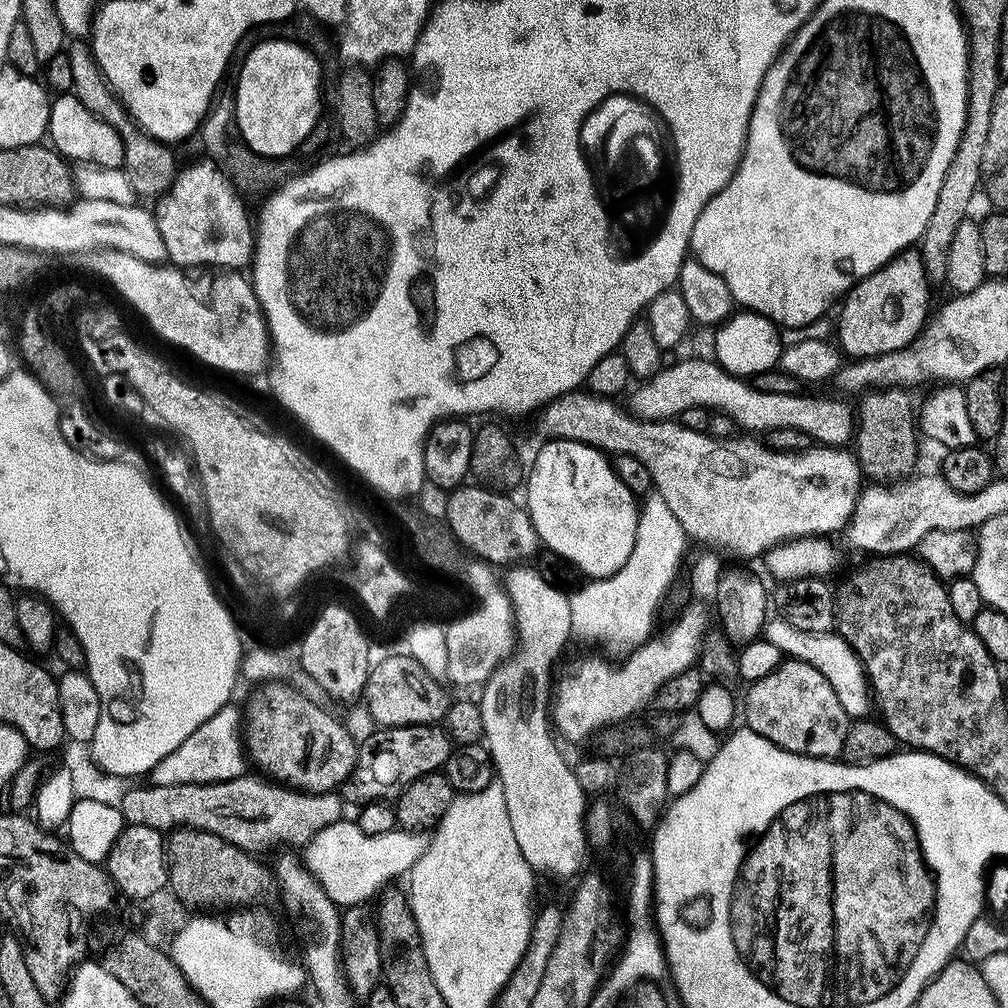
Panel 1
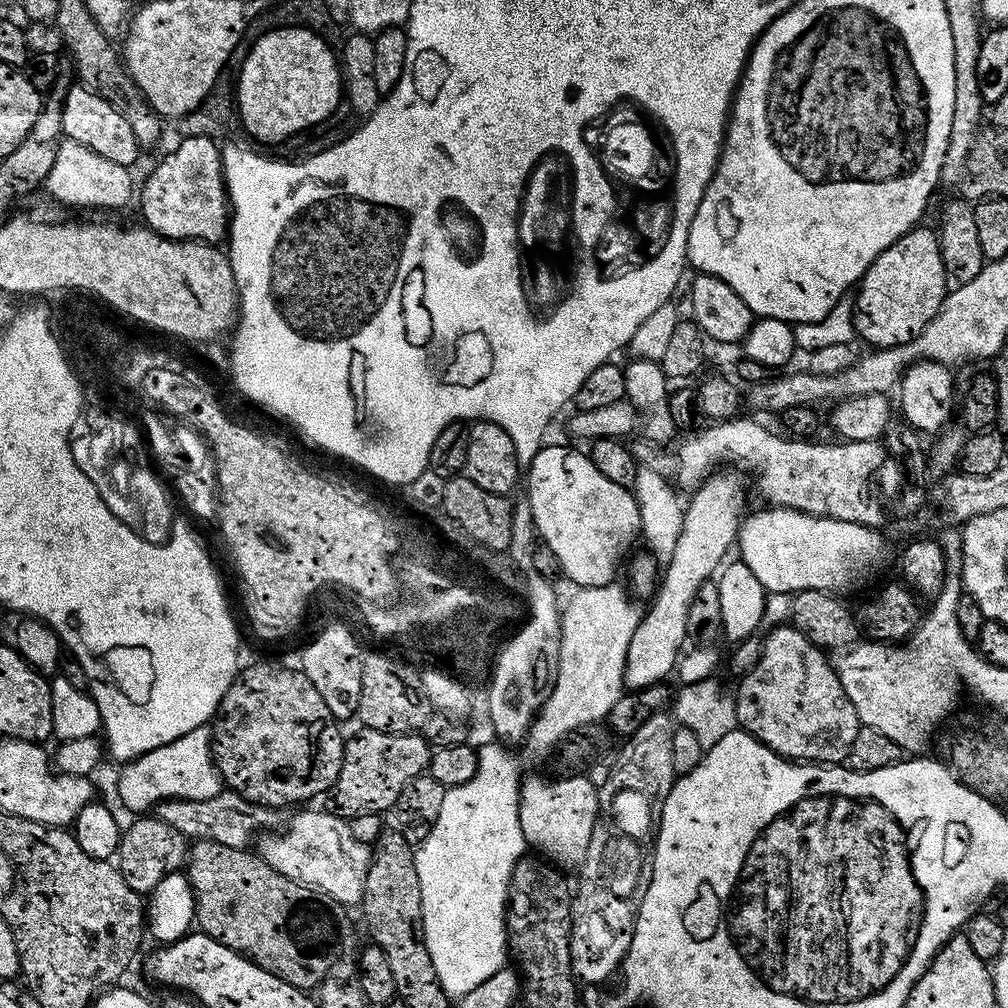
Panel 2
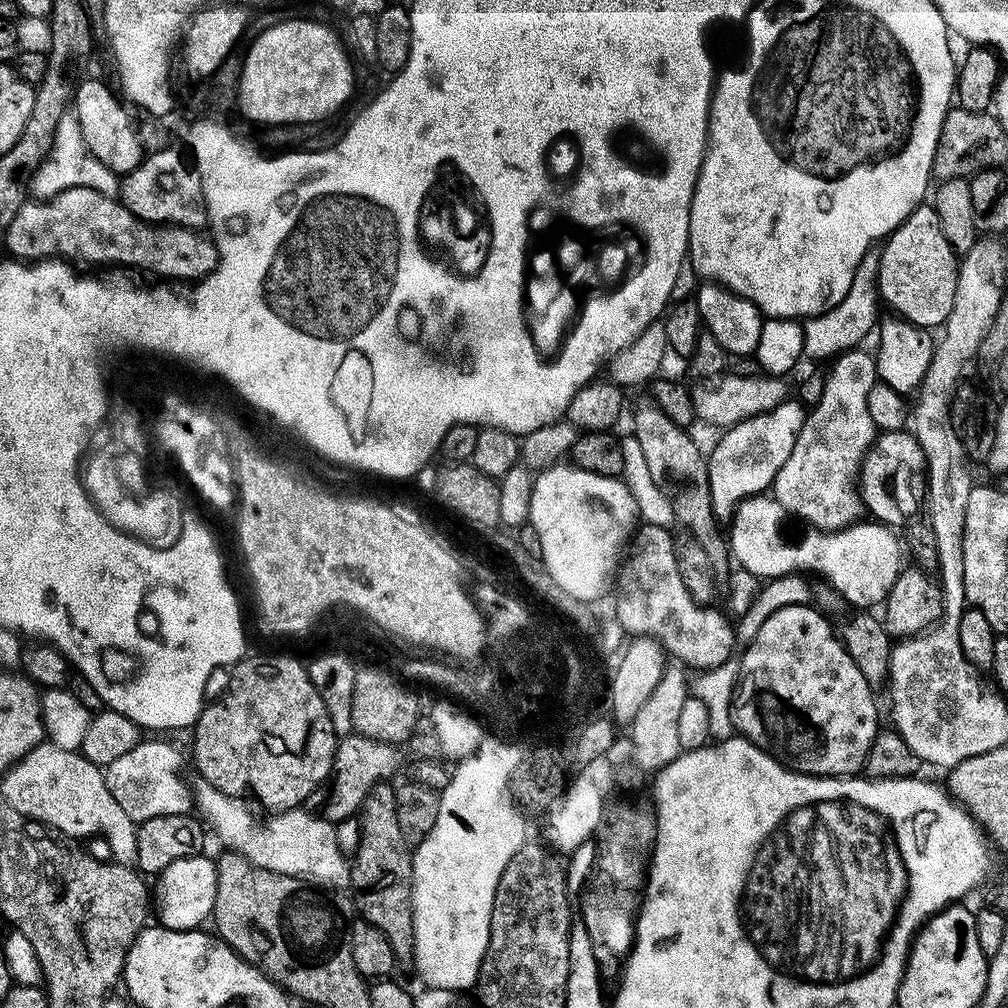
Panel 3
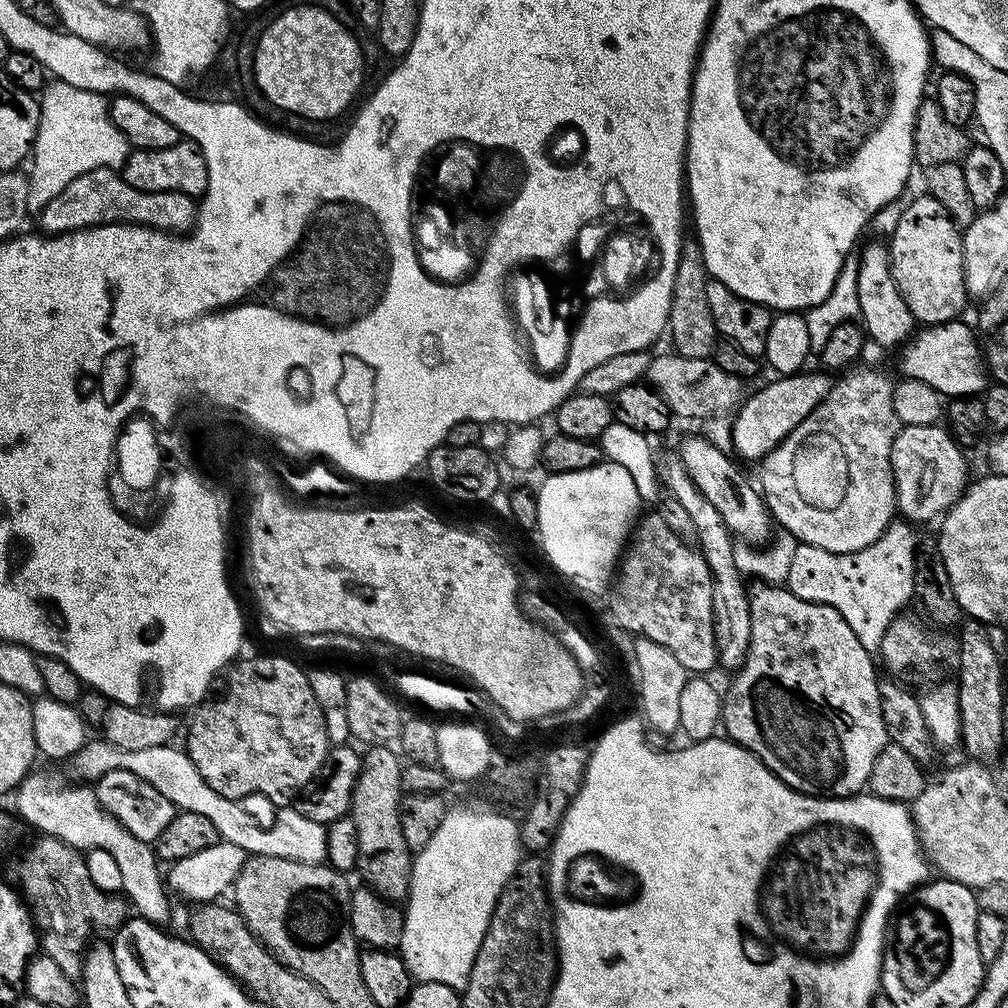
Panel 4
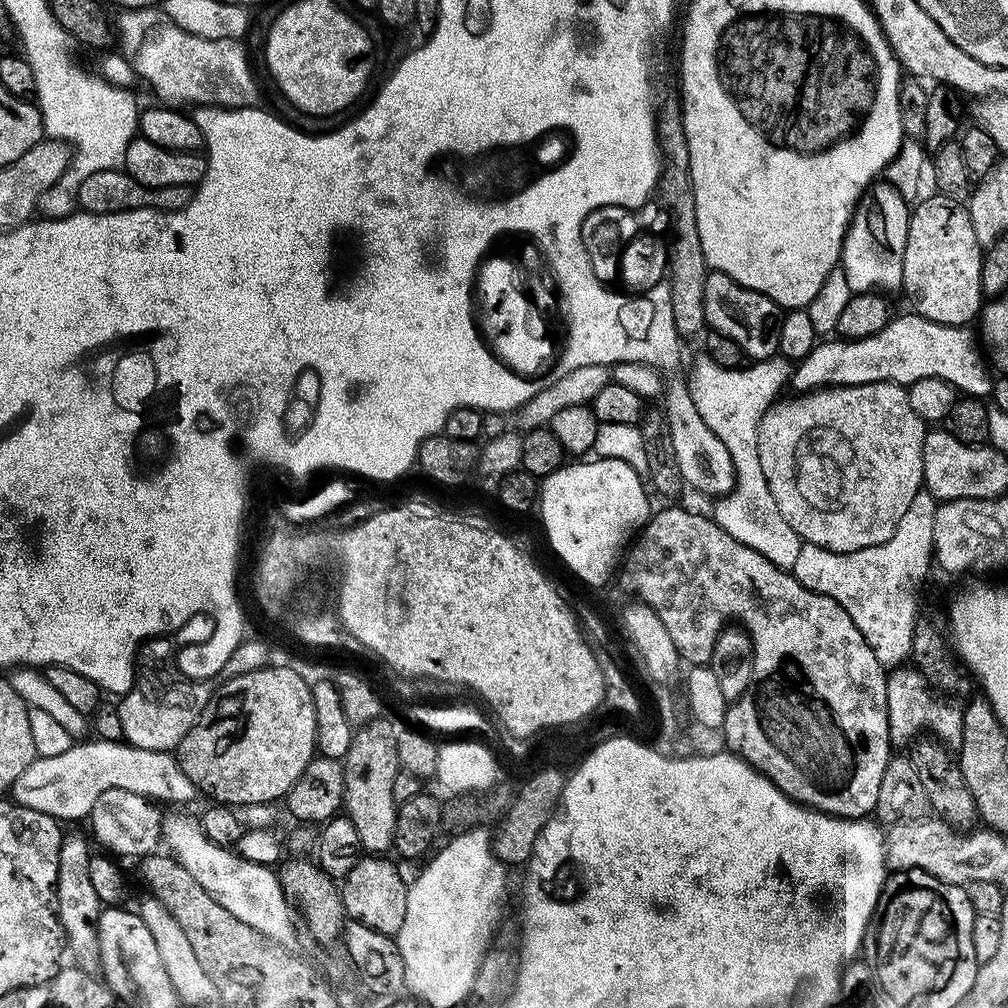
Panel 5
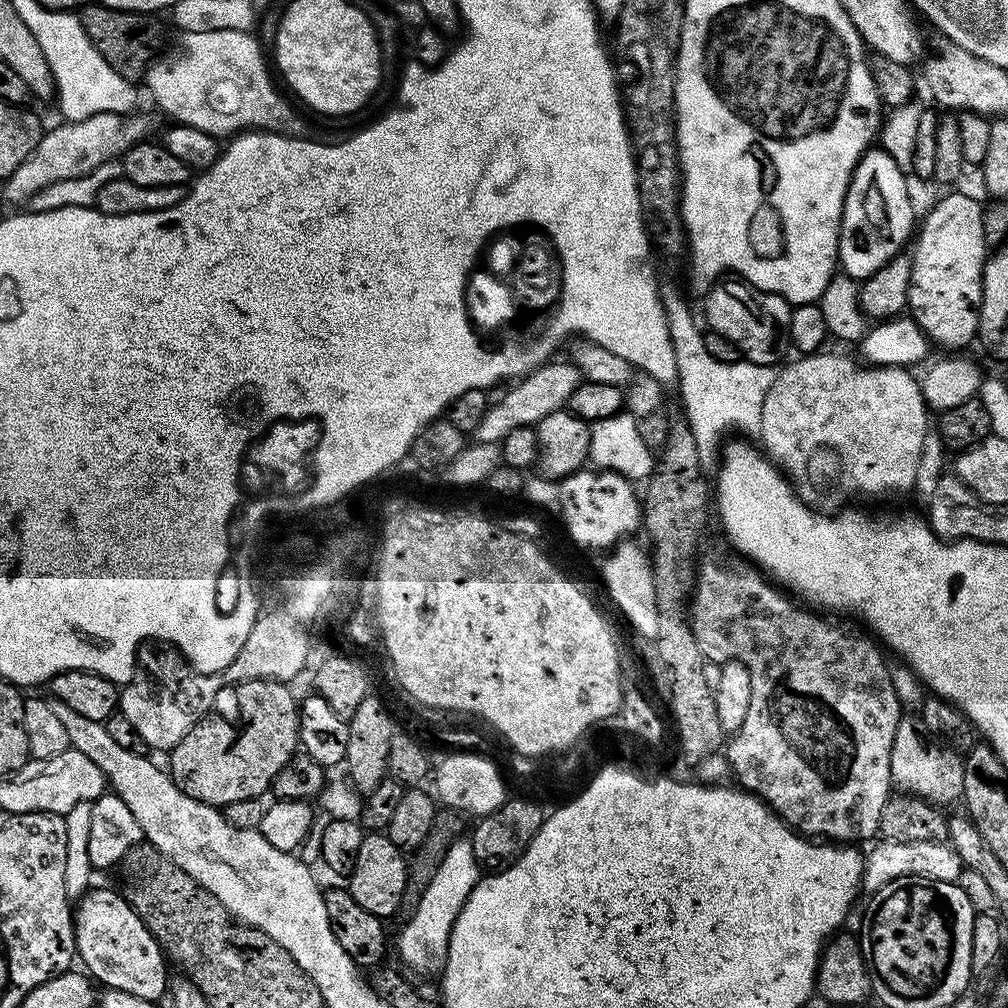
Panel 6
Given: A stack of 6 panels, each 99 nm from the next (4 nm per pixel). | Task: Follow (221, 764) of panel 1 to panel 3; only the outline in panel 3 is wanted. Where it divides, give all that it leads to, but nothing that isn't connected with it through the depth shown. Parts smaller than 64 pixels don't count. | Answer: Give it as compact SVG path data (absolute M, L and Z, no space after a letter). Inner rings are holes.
M168 738L141 739L134 750L121 754L115 762L104 769L106 786L110 786L110 794L114 794L118 806L130 814L137 822L158 818L166 814L188 814L193 811L194 797L189 781L180 777L180 771L186 764L186 756L179 752Z

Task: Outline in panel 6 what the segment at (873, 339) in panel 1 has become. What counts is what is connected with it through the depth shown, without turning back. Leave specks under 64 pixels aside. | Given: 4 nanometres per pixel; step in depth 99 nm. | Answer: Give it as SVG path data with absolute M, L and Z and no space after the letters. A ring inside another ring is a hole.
M952 192L944 196L928 212L924 225L919 225L916 240L916 252L912 258L912 284L909 286L907 307L911 319L925 333L933 345L941 344L948 350L964 350L968 343L977 339L980 331L980 295L982 294L982 278L984 277L984 262L986 245L984 243L984 208L972 196L964 192Z

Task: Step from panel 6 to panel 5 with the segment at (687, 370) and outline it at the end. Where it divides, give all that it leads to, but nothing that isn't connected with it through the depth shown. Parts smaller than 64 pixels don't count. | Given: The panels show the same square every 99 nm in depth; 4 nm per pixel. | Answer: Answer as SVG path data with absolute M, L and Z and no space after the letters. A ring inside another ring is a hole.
M705 354L699 356L690 372L688 391L706 426L726 446L734 462L736 478L732 491L713 503L714 511L711 511L710 516L734 540L756 550L780 569L793 571L803 540L778 510L769 483L766 482L762 462L759 461L757 446L758 426L781 395L780 390L787 387L794 369L793 361L777 354L769 361L726 368Z

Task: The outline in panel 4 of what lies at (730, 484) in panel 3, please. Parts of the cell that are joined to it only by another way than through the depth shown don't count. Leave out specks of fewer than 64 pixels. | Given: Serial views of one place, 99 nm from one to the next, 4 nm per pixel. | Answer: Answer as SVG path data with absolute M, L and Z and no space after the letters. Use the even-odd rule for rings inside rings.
M817 371L774 378L776 380L764 385L749 399L747 397L734 416L733 451L753 462L771 453L794 430L794 426L800 425L832 392L833 377Z

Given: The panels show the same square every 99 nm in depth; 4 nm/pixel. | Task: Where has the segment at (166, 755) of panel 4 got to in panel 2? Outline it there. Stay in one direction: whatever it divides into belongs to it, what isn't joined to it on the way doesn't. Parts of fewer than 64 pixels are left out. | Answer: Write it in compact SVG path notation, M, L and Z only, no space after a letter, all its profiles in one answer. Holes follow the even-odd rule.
M331 810L325 812L300 812L288 824L288 829L273 840L259 841L258 854L278 874L286 874L299 884L324 892L331 900L351 906L359 905L364 898L364 883L372 861L369 845L358 842L350 834L345 817L337 816Z

